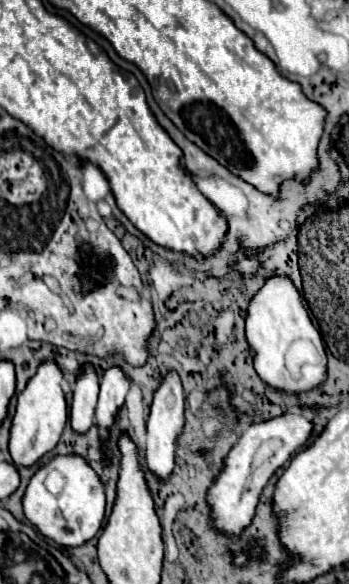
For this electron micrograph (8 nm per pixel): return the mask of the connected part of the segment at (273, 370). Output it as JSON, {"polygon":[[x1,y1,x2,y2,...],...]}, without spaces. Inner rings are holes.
{"polygon":[[273,274,253,294,247,306,247,342,255,350,255,370,271,386,285,392,305,392,325,378,325,346,321,334,311,324,301,294,289,274]]}

